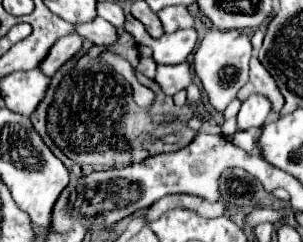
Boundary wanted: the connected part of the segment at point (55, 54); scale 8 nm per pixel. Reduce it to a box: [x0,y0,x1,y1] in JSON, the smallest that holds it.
[40,33,82,75]

